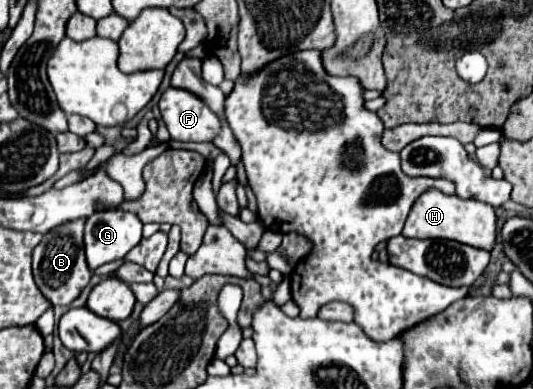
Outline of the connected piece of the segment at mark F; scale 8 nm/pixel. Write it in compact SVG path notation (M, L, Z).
M176 87L164 91L160 113L174 141L212 141L222 127L220 117L198 95Z

